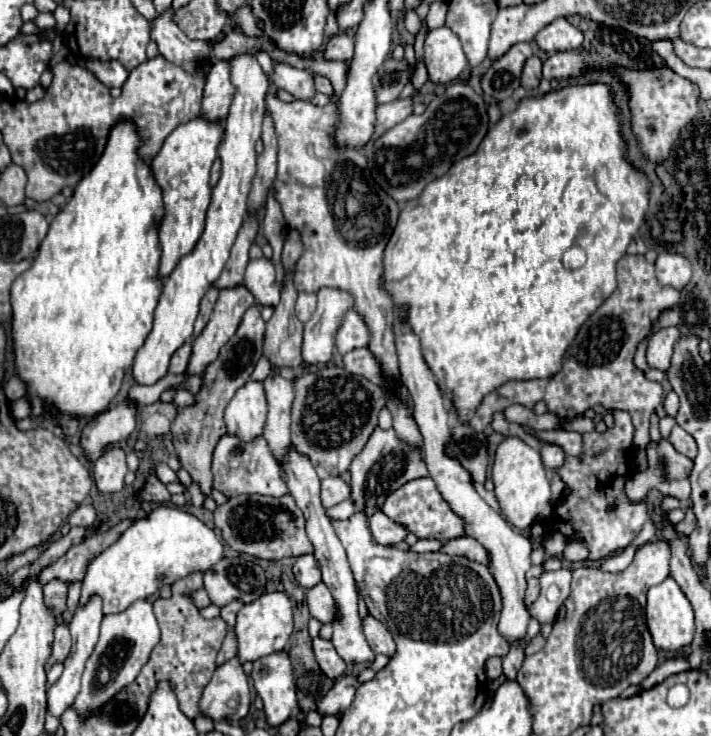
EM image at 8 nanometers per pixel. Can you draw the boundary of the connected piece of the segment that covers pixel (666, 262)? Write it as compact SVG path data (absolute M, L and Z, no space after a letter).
M662 252L656 260L656 278L662 286L670 286L676 290L682 290L690 280L690 264L684 256Z

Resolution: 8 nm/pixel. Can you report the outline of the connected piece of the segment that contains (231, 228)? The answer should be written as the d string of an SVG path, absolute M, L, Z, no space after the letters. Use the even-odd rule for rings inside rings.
M236 54L230 62L230 80L234 86L234 98L230 104L230 112L224 124L222 142L218 146L218 156L222 162L222 176L218 184L212 188L210 206L206 210L206 228L196 244L196 248L186 254L174 272L164 280L162 294L158 300L158 306L154 310L154 324L152 330L138 350L134 358L134 380L138 384L154 384L168 372L168 364L172 354L192 338L194 320L198 316L198 306L202 296L208 292L208 288L218 280L228 256L230 248L236 240L236 234L246 218L246 202L248 192L252 188L252 178L256 174L256 152L254 144L260 138L262 132L262 120L264 120L264 96L268 92L268 78L262 72L260 64L256 62L254 54Z

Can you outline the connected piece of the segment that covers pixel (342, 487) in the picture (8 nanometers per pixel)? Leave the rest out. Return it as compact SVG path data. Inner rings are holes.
M340 476L322 480L322 494L320 494L322 506L330 508L330 506L334 506L338 502L348 500L348 492L350 492L350 488L348 488L348 484Z

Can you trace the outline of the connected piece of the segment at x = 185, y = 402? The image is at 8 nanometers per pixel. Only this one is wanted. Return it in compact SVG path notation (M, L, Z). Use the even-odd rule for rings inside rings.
M180 388L180 390L176 392L176 396L174 396L174 404L178 404L178 408L192 406L194 402L196 402L196 400L194 400L194 394L188 392L188 390L184 390L184 388Z

